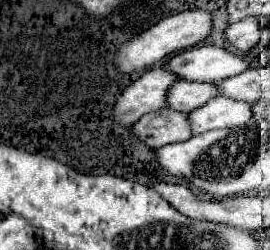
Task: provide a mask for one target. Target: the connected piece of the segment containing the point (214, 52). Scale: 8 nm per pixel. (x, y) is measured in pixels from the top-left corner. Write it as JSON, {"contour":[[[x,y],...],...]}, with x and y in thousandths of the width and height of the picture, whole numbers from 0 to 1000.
{"contour":[[[752,180],[648,220],[619,268],[663,300],[663,316],[707,324],[826,324],[930,268],[915,220],[878,220],[804,180]]]}

